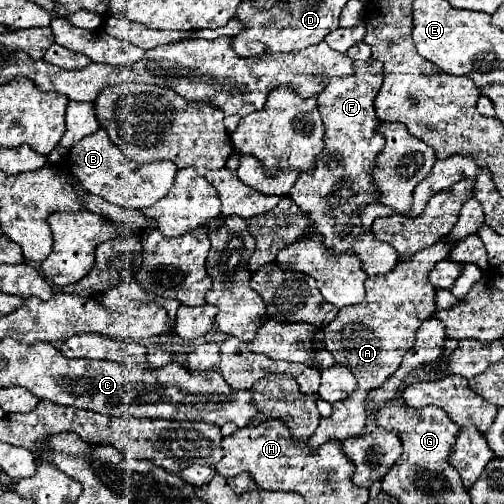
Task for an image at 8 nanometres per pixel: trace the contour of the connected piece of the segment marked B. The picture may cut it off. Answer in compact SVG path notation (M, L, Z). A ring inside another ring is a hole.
M98 129L96 133L84 137L70 149L70 165L72 173L80 179L88 193L94 193L108 203L128 209L142 209L160 201L160 197L164 197L172 187L174 175L178 171L172 161L158 161L148 163L148 167L138 167L134 161L128 161L128 157L124 157L124 153L116 149L116 145L112 145L104 129Z

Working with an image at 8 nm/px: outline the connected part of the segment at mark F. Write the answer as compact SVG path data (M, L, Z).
M376 59L356 61L356 73L352 77L334 77L324 93L318 95L318 107L322 121L326 125L324 151L316 161L312 173L300 173L294 187L290 189L290 199L298 209L310 219L308 233L302 237L318 235L332 255L352 251L360 257L362 269L368 275L382 275L394 269L398 253L390 249L388 243L376 241L370 231L362 227L360 213L370 203L380 203L378 189L372 181L374 159L384 147L384 137L376 133L378 117L374 111L374 99L382 85L382 65Z

